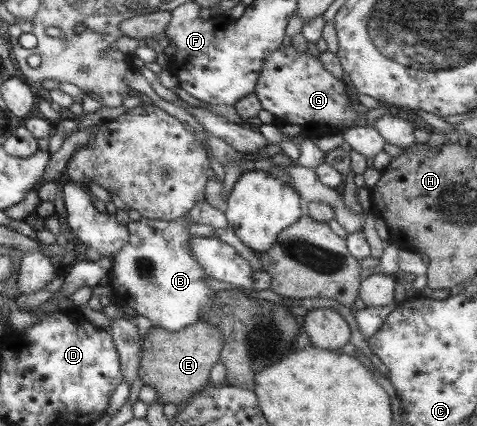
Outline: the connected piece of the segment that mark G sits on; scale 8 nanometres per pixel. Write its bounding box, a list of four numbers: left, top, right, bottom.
[253,46,356,141]

